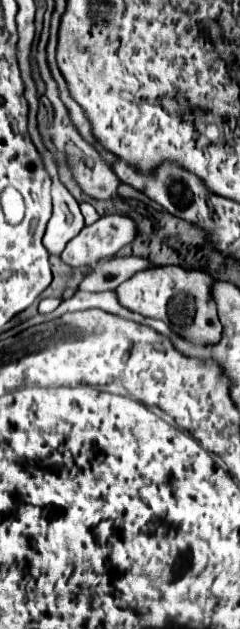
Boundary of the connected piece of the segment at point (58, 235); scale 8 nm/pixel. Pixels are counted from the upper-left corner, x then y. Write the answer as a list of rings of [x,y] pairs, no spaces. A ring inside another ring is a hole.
[[[31,129],[31,139],[53,181],[53,215],[47,223],[43,245],[49,253],[61,253],[65,249],[65,245],[71,241],[71,237],[75,237],[83,229],[83,215],[79,211],[79,203],[59,181],[55,161],[51,157],[51,153],[43,147],[37,129]]]

